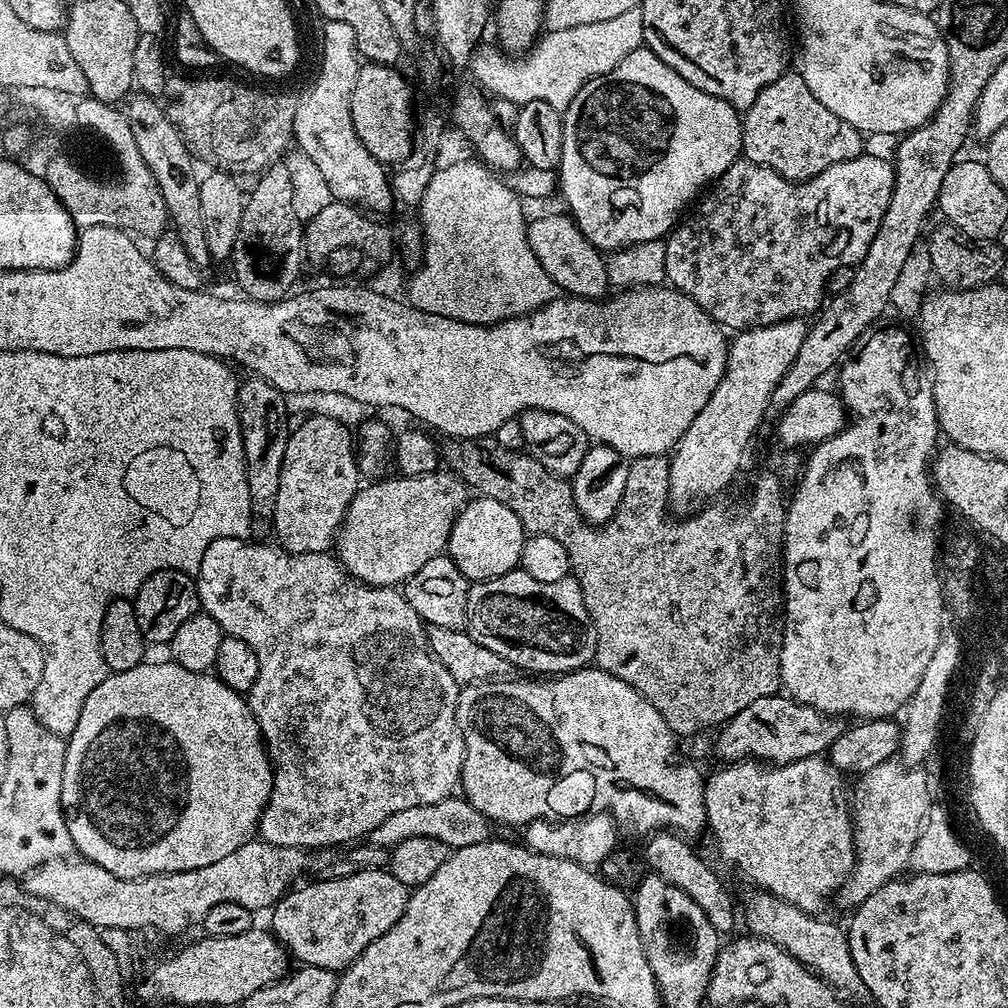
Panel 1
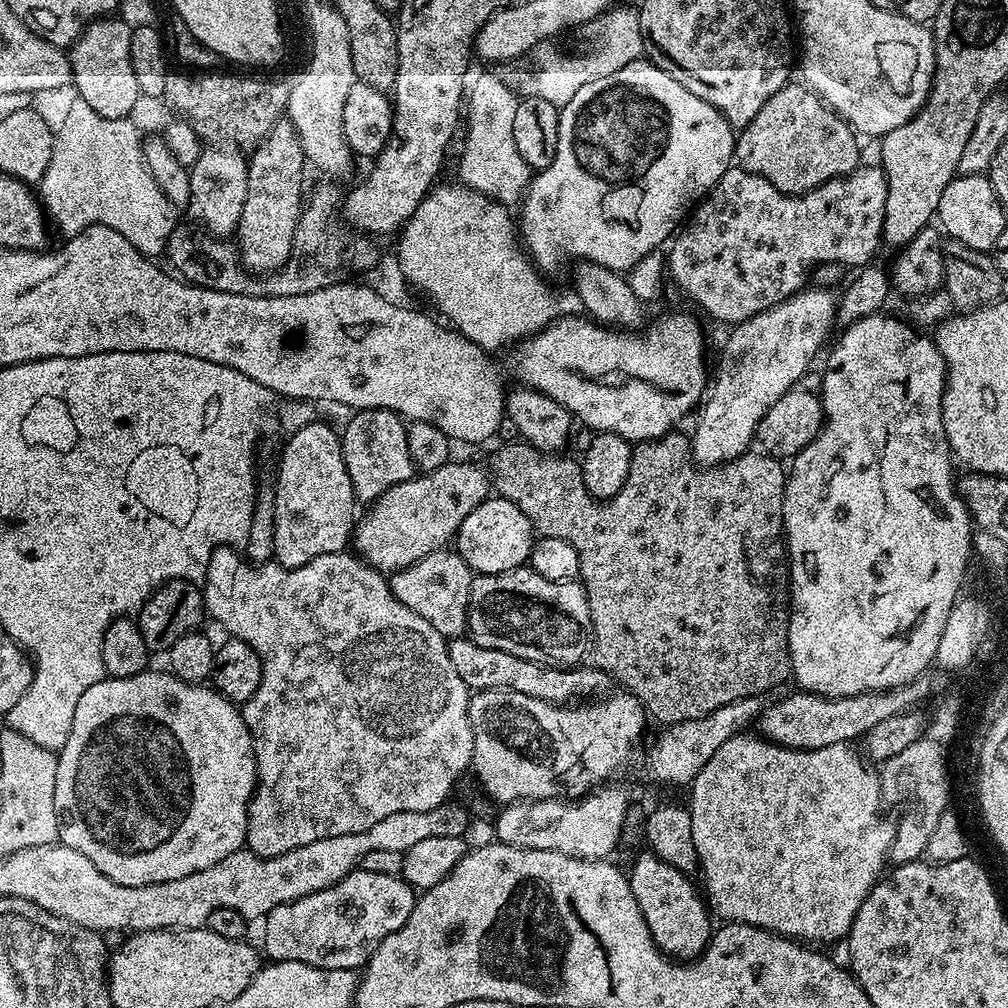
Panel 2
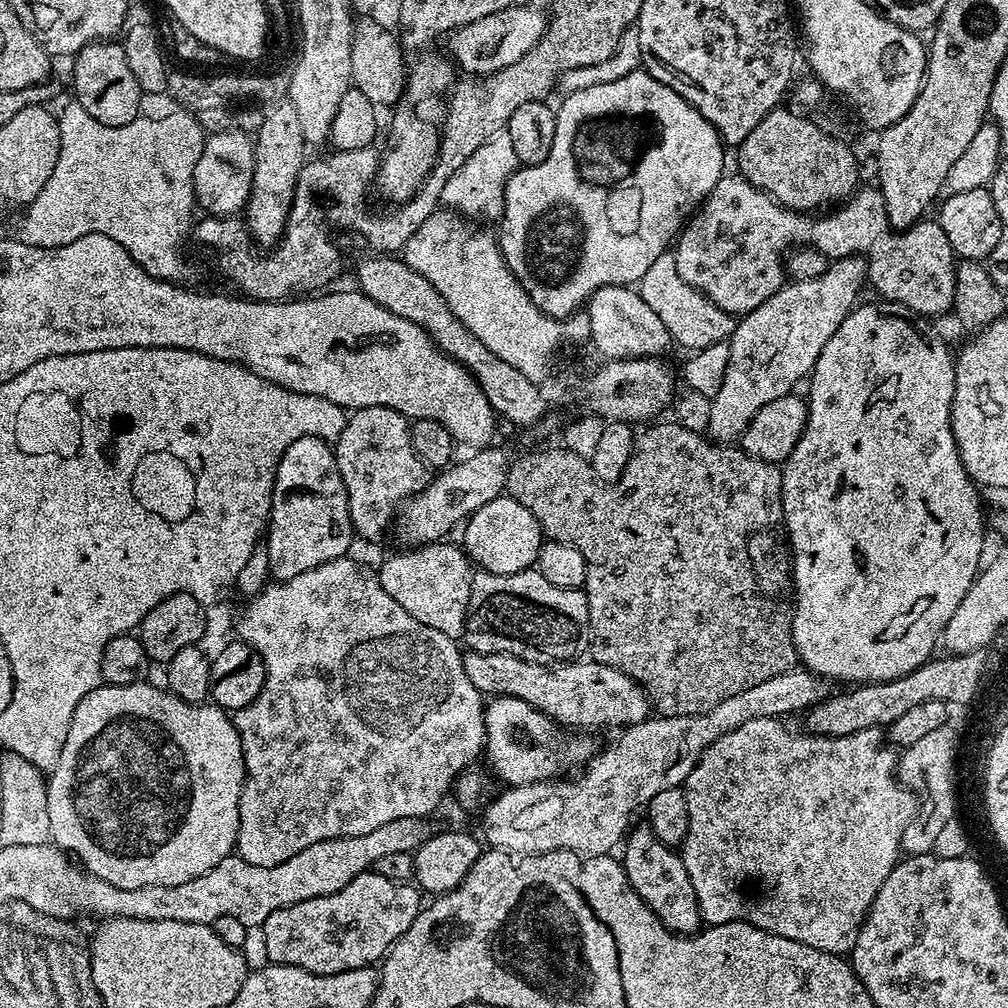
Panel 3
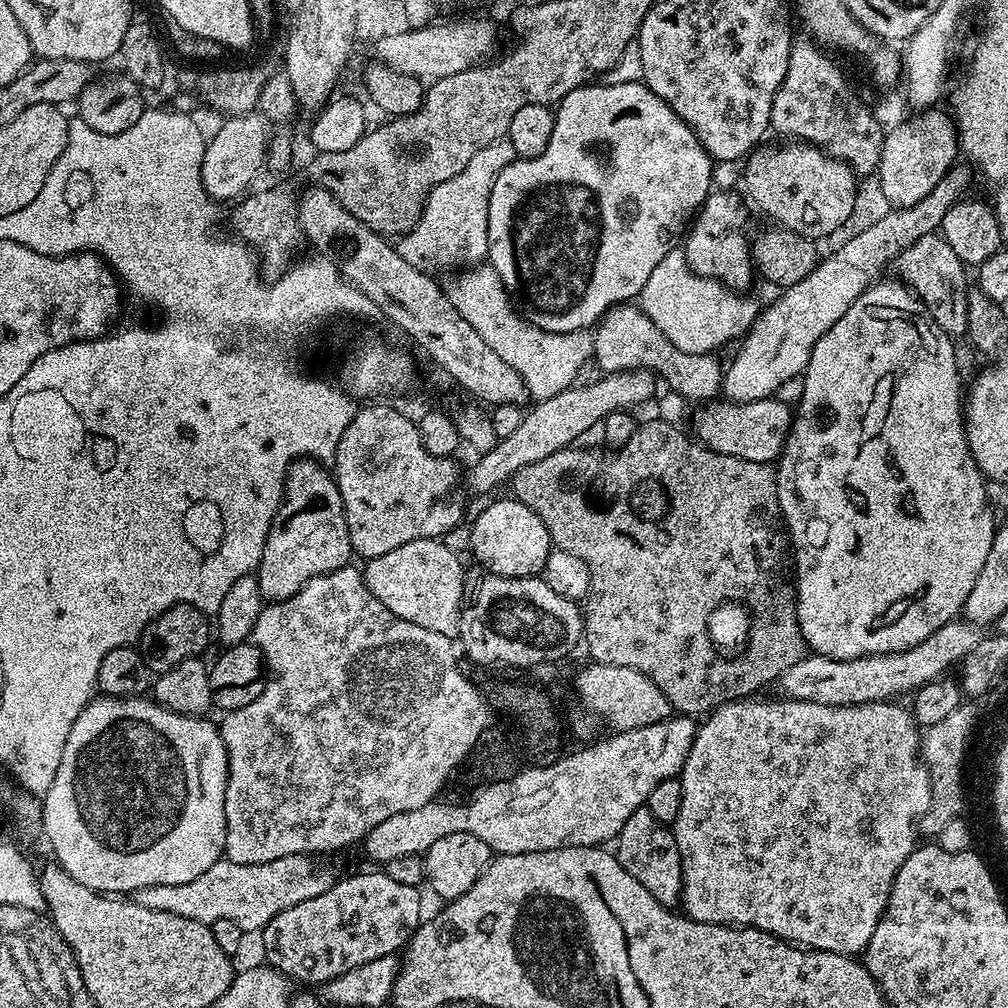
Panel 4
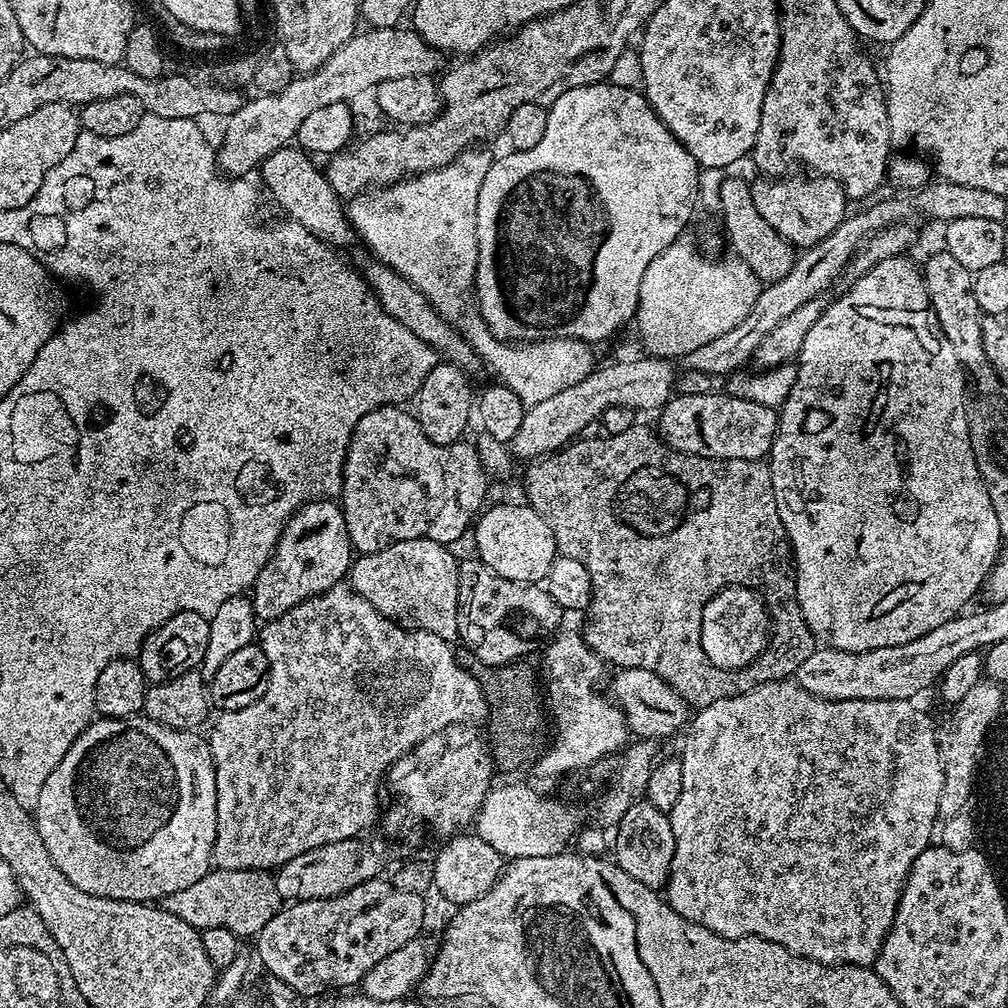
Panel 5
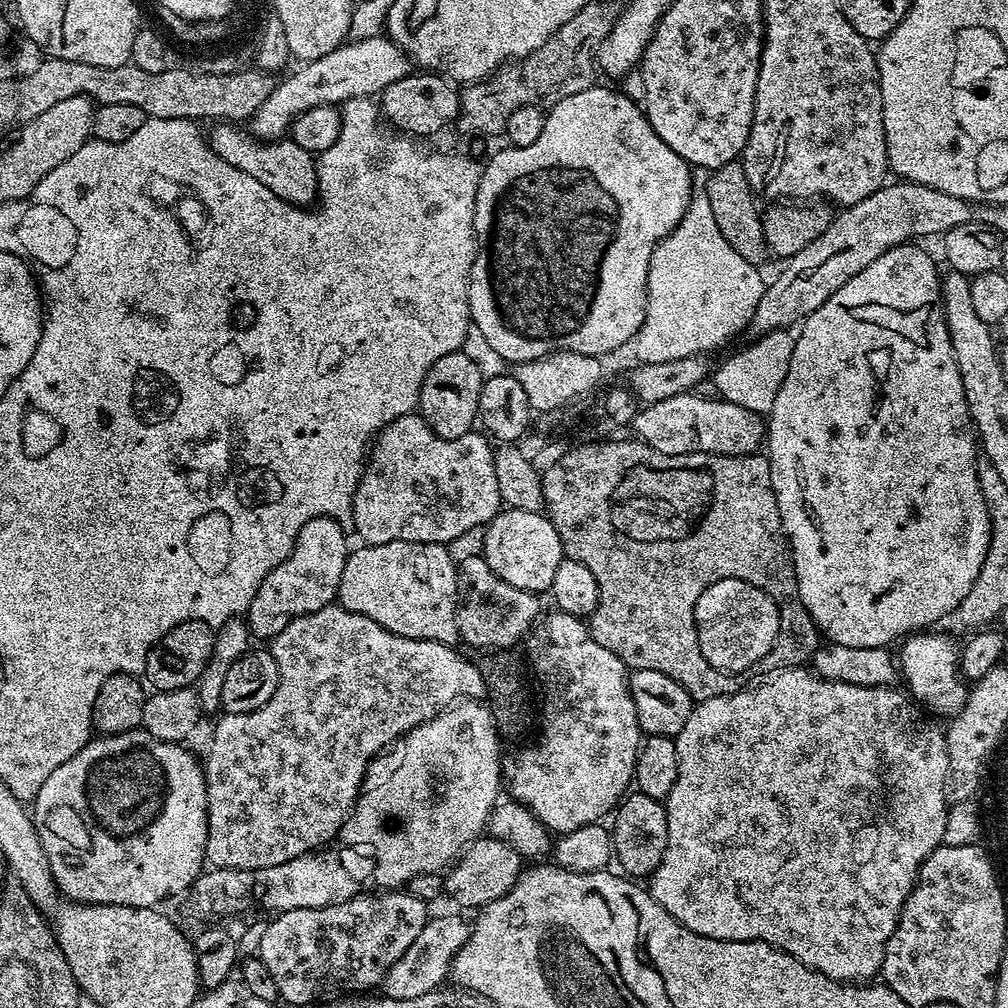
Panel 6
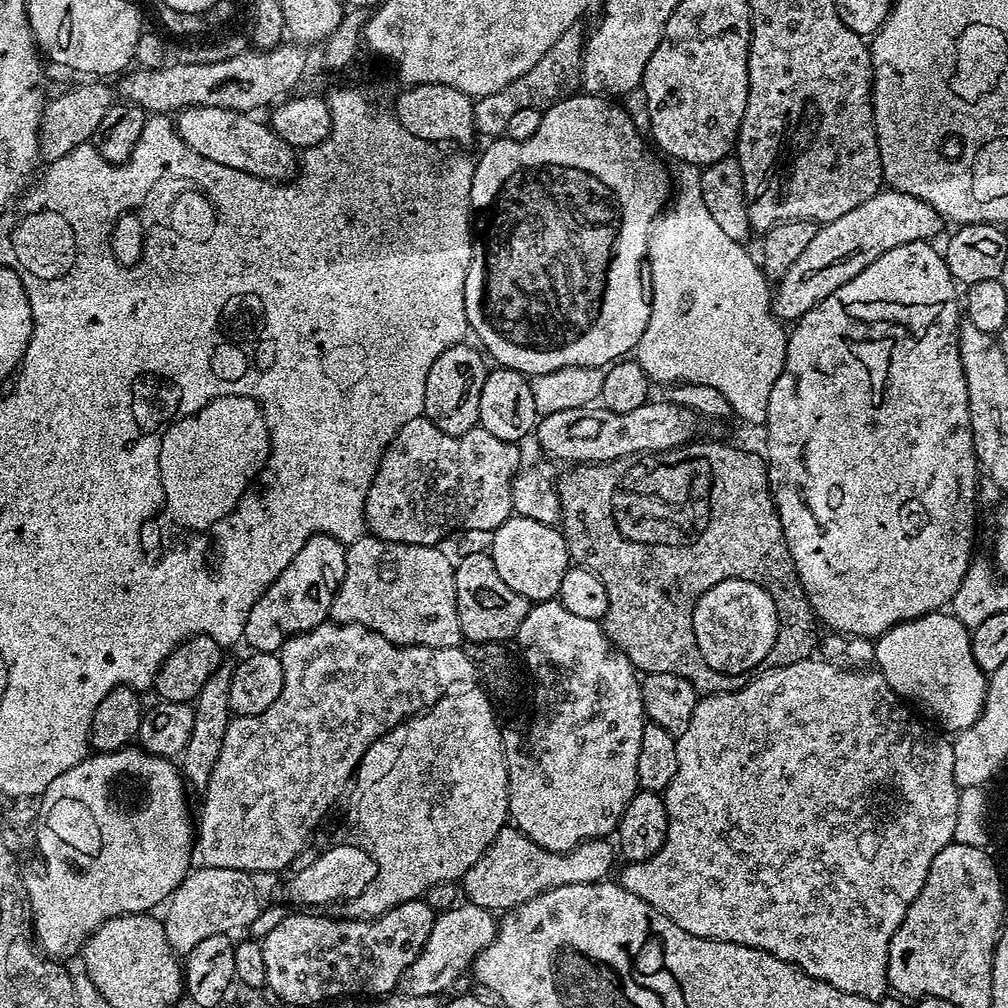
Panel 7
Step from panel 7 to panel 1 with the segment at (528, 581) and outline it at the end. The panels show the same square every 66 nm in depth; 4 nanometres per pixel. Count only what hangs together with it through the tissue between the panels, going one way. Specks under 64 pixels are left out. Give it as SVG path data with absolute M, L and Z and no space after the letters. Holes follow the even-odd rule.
M477 495L469 499L458 514L450 530L446 552L469 582L493 580L507 572L517 571L525 539L522 522L510 506L502 506L502 502L494 502L494 498Z

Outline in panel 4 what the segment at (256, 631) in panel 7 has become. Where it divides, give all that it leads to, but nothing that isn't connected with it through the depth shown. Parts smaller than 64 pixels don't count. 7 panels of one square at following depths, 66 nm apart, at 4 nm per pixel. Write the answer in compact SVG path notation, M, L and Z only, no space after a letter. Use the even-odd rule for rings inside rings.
M311 458L298 459L288 468L288 476L284 479L284 499L281 500L280 509L272 519L272 525L266 534L266 546L262 550L262 558L254 573L265 601L279 602L290 598L302 586L306 586L310 578L345 567L351 561L348 559L353 559L350 530L346 526L346 514L342 506L342 494L338 490L333 473L329 469L327 472L324 468L327 467L323 463Z

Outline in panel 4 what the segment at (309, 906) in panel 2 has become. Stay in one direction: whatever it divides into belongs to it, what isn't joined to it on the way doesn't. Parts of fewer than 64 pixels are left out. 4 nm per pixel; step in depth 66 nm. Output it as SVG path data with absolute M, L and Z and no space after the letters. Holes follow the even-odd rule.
M382 870L360 872L345 880L337 879L330 890L318 894L318 898L298 902L298 906L290 906L290 910L282 910L282 914L275 916L262 929L267 967L275 968L289 981L301 980L304 984L323 986L348 970L354 970L366 962L374 962L374 958L399 953L422 923L420 894L420 888L402 886L402 882L394 882L394 878Z

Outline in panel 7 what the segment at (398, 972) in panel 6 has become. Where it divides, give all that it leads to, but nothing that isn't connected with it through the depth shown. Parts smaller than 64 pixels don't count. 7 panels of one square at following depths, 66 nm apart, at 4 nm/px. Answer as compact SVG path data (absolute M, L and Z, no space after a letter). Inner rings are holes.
M460 902L453 907L443 909L437 915L434 926L430 930L430 938L426 938L418 958L414 958L414 962L410 962L410 966L404 972L403 991L410 995L444 994L444 991L463 972L467 973L471 969L476 955L486 946L490 946L490 942L496 939L497 931L497 917L482 906Z

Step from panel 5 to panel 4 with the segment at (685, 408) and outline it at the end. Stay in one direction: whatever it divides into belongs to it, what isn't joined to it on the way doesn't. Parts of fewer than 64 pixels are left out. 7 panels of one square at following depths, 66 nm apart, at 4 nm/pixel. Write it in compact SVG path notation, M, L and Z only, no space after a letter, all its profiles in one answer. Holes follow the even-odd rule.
M777 398L755 400L739 406L718 403L708 402L701 407L704 409L700 412L699 443L718 454L746 458L750 462L772 464L779 460L794 419L793 409L788 404Z

